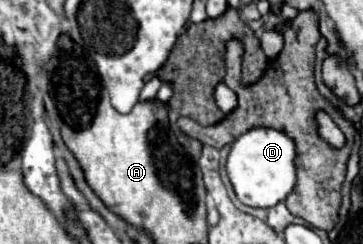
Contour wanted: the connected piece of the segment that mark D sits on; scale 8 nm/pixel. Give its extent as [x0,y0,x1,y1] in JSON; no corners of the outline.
[227,127,295,207]

